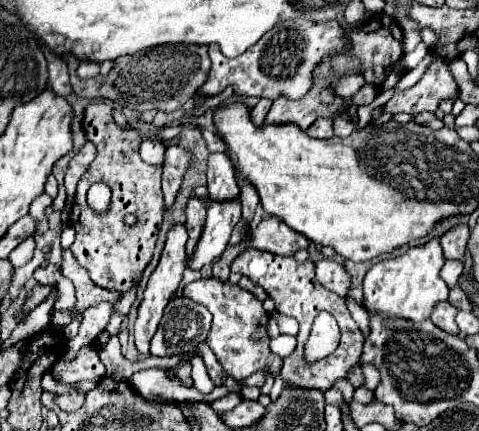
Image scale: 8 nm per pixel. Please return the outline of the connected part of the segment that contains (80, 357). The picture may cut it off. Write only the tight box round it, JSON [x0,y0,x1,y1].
[51,345,105,384]

